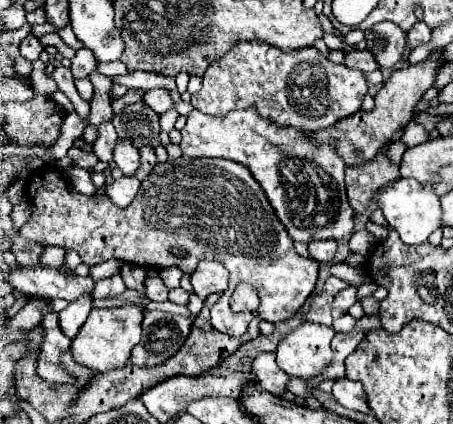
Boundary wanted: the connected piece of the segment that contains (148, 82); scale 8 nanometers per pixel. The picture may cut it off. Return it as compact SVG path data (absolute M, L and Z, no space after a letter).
M130 72L124 76L114 76L112 78L114 84L126 86L126 88L140 88L140 90L152 90L152 88L164 88L168 90L170 98L174 104L181 101L181 95L176 90L176 82L174 78L166 78L162 74L154 74L154 72Z

